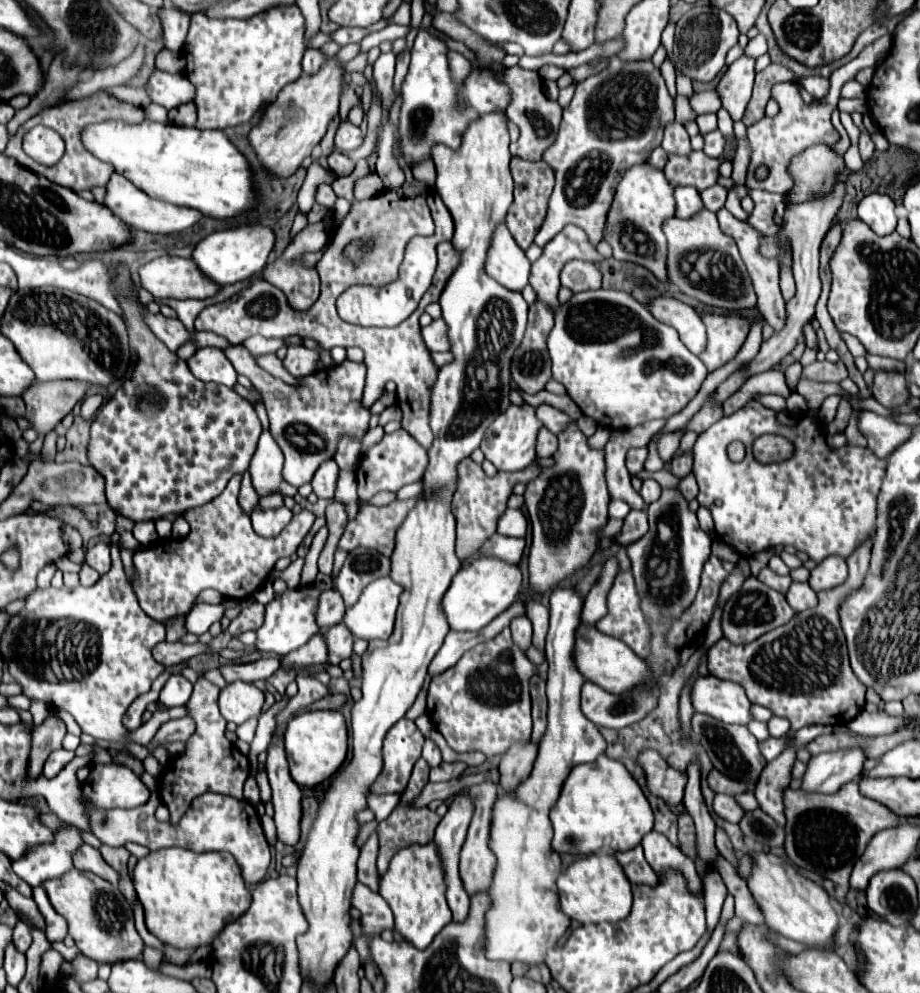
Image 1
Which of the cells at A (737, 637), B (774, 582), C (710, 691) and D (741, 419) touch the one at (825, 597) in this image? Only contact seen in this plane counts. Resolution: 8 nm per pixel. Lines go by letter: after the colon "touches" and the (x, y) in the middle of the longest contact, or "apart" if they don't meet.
A: touches (758, 637)
B: apart
C: touches (735, 683)
D: touches (858, 545)

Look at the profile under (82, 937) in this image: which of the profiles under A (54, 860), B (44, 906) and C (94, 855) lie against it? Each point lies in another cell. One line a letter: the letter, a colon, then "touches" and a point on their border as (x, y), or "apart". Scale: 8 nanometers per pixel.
A: touches (56, 877)
B: touches (55, 908)
C: touches (95, 875)

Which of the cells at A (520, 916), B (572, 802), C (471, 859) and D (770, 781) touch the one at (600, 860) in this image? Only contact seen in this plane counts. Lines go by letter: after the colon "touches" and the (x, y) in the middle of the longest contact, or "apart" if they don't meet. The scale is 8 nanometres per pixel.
A: touches (558, 897)
B: touches (594, 853)
C: apart
D: apart

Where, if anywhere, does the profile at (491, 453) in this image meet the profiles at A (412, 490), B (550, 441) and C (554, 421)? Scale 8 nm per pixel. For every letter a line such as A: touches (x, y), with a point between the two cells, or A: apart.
A: apart
B: touches (534, 441)
C: touches (537, 417)

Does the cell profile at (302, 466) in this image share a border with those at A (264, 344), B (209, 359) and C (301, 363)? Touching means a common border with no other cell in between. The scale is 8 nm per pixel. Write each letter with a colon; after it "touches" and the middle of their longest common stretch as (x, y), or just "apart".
A: touches (248, 350)
B: touches (230, 362)
C: touches (308, 375)

